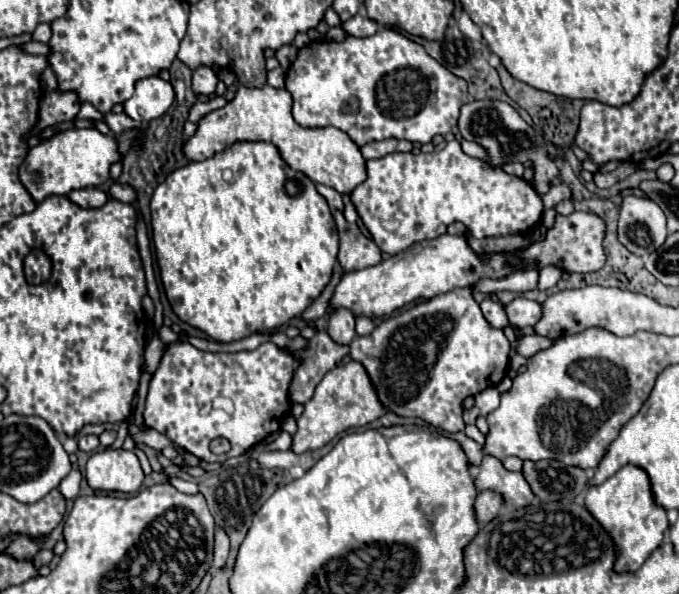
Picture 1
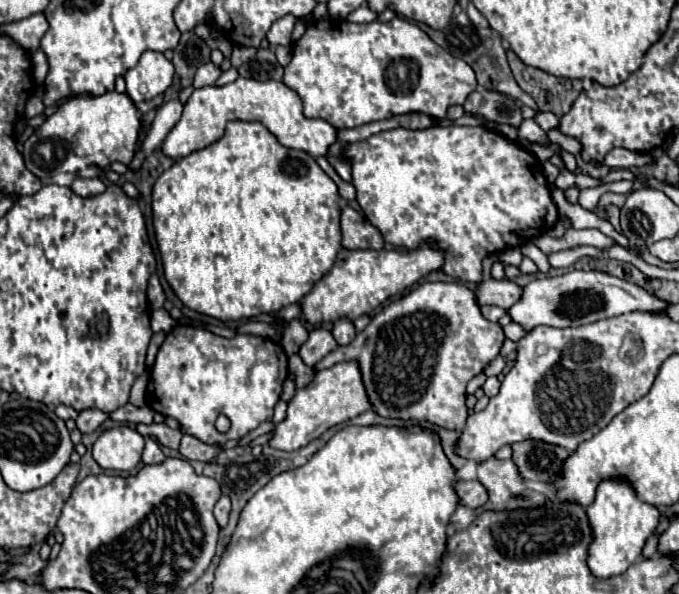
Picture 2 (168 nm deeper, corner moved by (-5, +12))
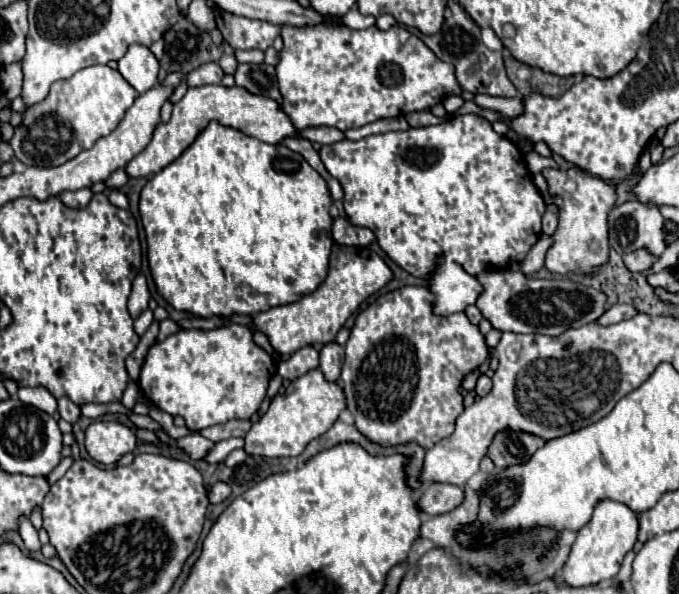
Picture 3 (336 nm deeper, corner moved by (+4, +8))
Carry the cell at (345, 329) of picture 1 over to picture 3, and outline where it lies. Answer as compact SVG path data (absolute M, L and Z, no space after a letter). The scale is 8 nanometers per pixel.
M330 342L322 348L320 352L320 372L326 376L326 380L330 382L340 382L340 370L342 370L342 356L344 356L344 348L336 342Z

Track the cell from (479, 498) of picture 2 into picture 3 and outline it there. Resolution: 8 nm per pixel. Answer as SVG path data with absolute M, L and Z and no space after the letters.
M434 482L424 488L422 496L418 498L418 508L424 514L436 516L436 514L446 514L446 512L454 510L462 500L464 500L462 488L458 488L454 484Z

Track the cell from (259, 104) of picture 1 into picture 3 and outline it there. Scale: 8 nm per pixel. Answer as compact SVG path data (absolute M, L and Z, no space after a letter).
M198 86L198 88L188 88L184 98L174 104L172 116L168 122L160 122L152 134L152 140L148 146L126 164L126 174L130 178L140 178L140 176L150 176L166 168L170 162L174 162L194 140L196 136L208 126L210 120L220 122L222 126L236 128L244 132L246 136L260 138L268 144L280 144L286 136L294 136L296 128L288 120L288 116L280 110L280 106L264 96L254 96L244 88L232 86Z

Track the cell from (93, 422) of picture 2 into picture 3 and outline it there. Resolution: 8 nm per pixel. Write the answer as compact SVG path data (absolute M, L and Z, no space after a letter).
M68 396L58 398L58 412L60 412L60 416L62 416L64 420L68 420L70 424L74 424L74 422L80 418L80 408L78 408L72 400L68 400Z

